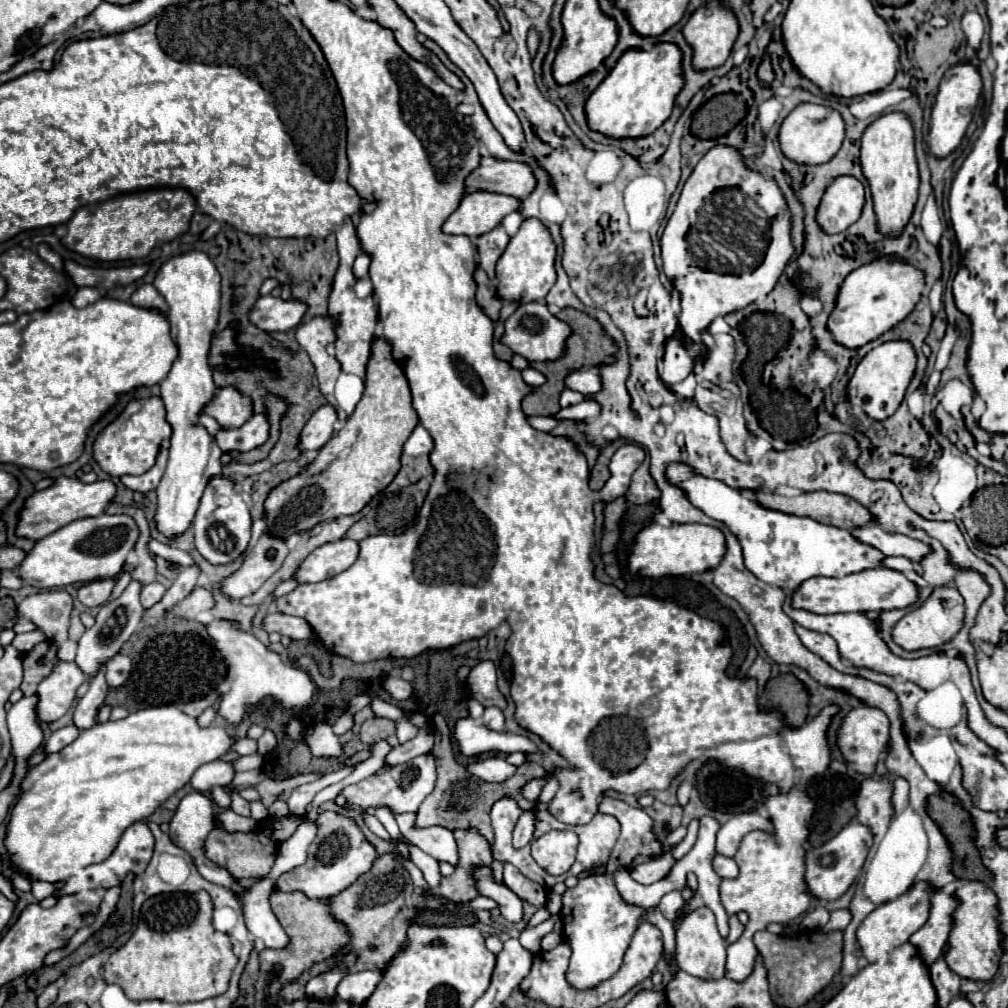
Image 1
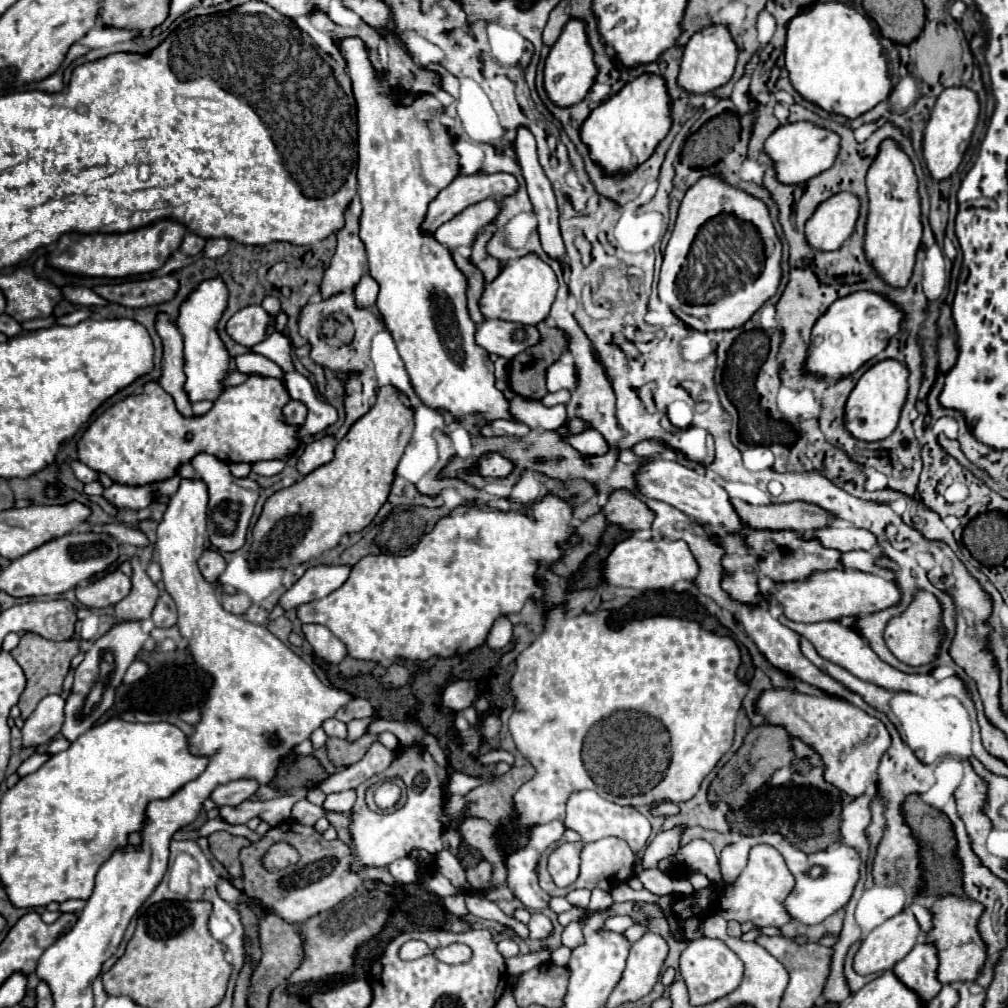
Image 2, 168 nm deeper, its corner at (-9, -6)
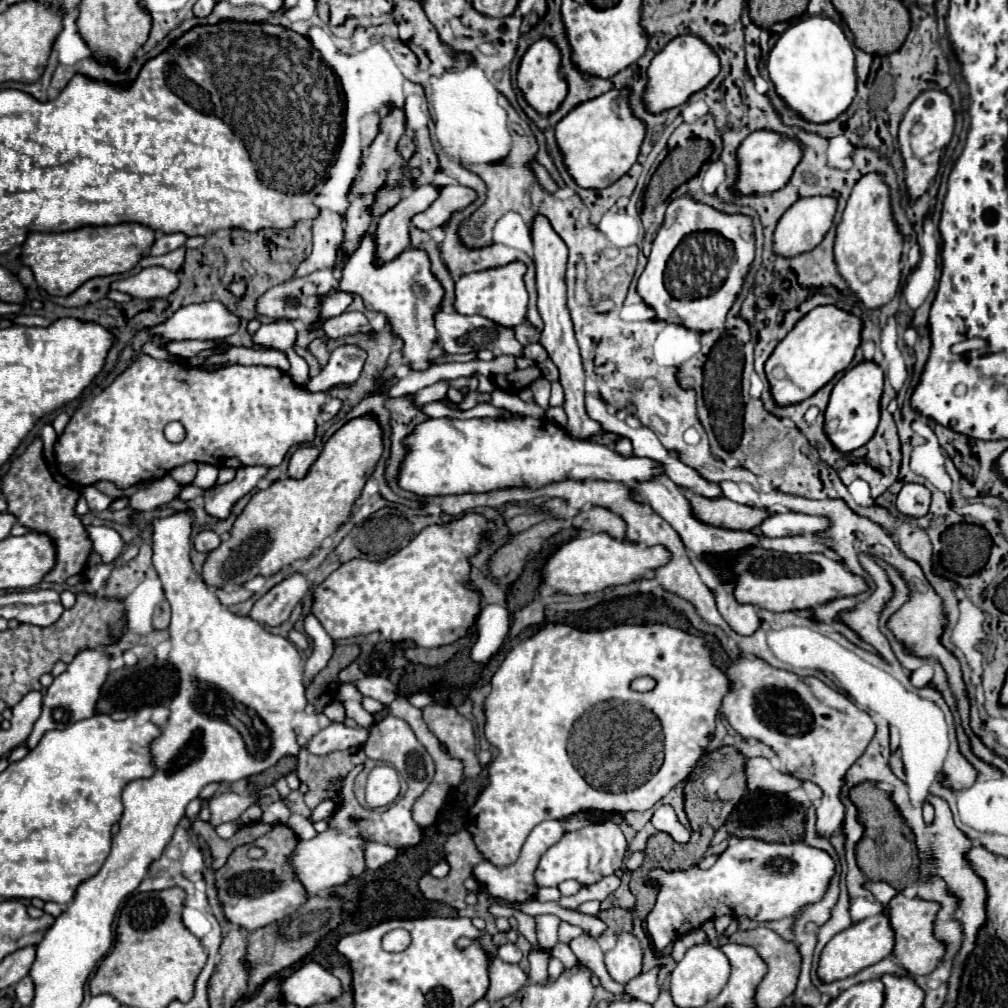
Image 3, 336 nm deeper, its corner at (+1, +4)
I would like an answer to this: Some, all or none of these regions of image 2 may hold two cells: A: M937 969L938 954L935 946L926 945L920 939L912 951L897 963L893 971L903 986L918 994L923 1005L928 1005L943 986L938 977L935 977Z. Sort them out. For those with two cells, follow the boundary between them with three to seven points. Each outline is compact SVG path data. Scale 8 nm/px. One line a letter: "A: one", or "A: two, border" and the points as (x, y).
A: one

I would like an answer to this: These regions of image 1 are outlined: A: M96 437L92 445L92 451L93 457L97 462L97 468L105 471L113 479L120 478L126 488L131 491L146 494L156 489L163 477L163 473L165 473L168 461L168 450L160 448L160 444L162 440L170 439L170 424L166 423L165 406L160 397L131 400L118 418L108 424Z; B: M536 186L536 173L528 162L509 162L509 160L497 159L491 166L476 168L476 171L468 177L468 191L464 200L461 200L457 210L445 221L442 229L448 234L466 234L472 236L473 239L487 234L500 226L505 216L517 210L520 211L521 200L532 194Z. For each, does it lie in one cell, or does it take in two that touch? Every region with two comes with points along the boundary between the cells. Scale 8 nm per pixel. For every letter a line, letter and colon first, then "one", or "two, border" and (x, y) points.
A: two, border (160, 448), (156, 453), (155, 461), (148, 469), (139, 474), (126, 474), (119, 477)
B: two, border (467, 192), (486, 189), (491, 192), (514, 195), (521, 199)

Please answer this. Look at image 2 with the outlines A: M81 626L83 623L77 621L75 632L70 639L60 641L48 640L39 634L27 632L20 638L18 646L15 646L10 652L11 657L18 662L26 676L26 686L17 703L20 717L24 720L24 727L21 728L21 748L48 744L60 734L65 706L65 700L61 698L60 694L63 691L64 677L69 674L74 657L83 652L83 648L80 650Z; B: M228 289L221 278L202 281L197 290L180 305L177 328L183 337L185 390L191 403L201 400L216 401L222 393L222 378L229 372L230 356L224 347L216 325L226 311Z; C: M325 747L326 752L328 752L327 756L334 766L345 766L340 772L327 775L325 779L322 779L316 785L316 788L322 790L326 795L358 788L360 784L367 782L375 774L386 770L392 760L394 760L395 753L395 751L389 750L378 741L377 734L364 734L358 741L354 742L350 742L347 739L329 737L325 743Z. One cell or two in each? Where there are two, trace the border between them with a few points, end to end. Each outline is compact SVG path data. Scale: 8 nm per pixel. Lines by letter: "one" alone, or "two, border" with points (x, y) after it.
A: two, border (59, 695), (57, 693), (46, 695), (24, 721)
B: one
C: two, border (377, 740), (367, 748), (359, 760), (345, 767)

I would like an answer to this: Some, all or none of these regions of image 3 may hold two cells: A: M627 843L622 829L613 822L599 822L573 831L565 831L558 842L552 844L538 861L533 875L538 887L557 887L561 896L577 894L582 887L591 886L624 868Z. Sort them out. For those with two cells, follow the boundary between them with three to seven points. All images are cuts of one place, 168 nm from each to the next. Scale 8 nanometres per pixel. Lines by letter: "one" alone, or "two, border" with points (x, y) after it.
A: two, border (556, 886), (565, 879), (575, 879), (583, 886)

